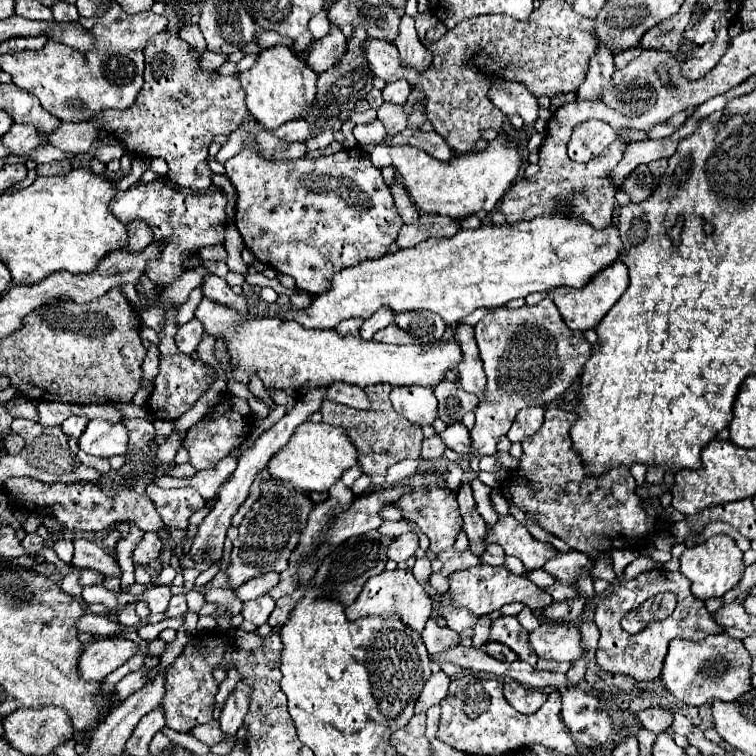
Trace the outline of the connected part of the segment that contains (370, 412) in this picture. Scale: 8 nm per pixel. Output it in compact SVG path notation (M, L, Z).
M387 383L365 387L363 391L365 391L367 399L371 401L371 407L367 411L351 409L351 407L331 401L323 401L321 406L321 415L323 415L325 423L341 425L347 429L347 435L351 437L351 441L355 443L355 447L359 451L361 471L367 473L373 481L385 477L387 469L391 465L395 465L403 459L419 459L419 453L421 453L421 441L423 441L421 427L409 423L391 407L391 401L389 401L391 389L393 387Z

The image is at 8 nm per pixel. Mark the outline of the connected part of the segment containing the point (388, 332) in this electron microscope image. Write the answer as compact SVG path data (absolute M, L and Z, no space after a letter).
M391 323L389 327L385 327L383 331L377 331L373 339L375 341L383 341L383 343L393 343L393 345L407 345L407 343L417 343L419 345L417 339L413 339L411 335L407 335L405 331L401 331L395 323Z

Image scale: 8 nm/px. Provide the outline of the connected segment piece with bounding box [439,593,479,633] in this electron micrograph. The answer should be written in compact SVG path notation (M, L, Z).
M449 593L441 595L441 601L439 601L439 617L443 617L447 621L447 625L451 629L455 629L457 633L469 629L469 627L475 627L479 617L473 615L469 609L465 607L453 607L451 605L451 597Z

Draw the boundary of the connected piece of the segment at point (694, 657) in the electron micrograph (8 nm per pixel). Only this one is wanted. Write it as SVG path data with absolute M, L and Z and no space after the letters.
M711 635L711 637L705 637L703 641L673 639L669 643L669 653L663 665L661 681L677 699L685 701L687 705L699 707L703 703L709 703L711 699L735 701L737 697L741 697L753 687L751 657L743 641L733 639L729 635Z

